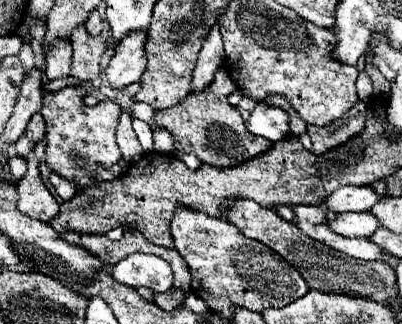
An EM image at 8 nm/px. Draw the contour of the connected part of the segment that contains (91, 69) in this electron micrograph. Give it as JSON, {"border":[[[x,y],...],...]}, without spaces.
{"border":[[[85,25],[75,27],[75,31],[77,31],[77,51],[73,49],[71,77],[75,77],[75,79],[97,79],[103,73],[99,61],[107,49],[107,39],[101,35],[99,37],[89,35]]]}

